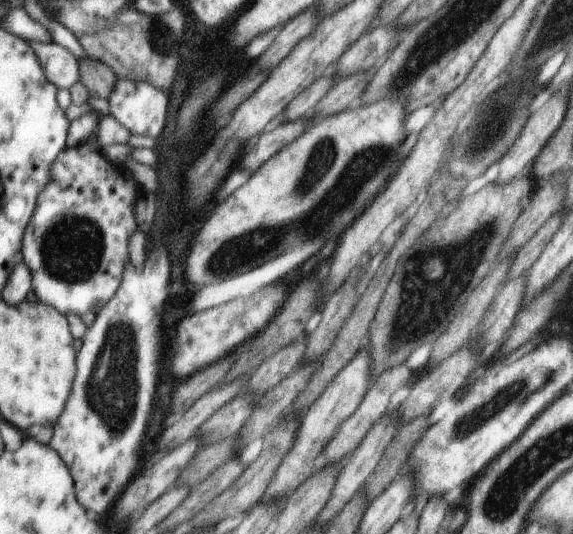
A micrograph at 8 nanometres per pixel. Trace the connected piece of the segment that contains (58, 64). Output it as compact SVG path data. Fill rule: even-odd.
M54 41L28 42L42 60L48 79L60 89L73 88L82 80L79 58L75 54Z

